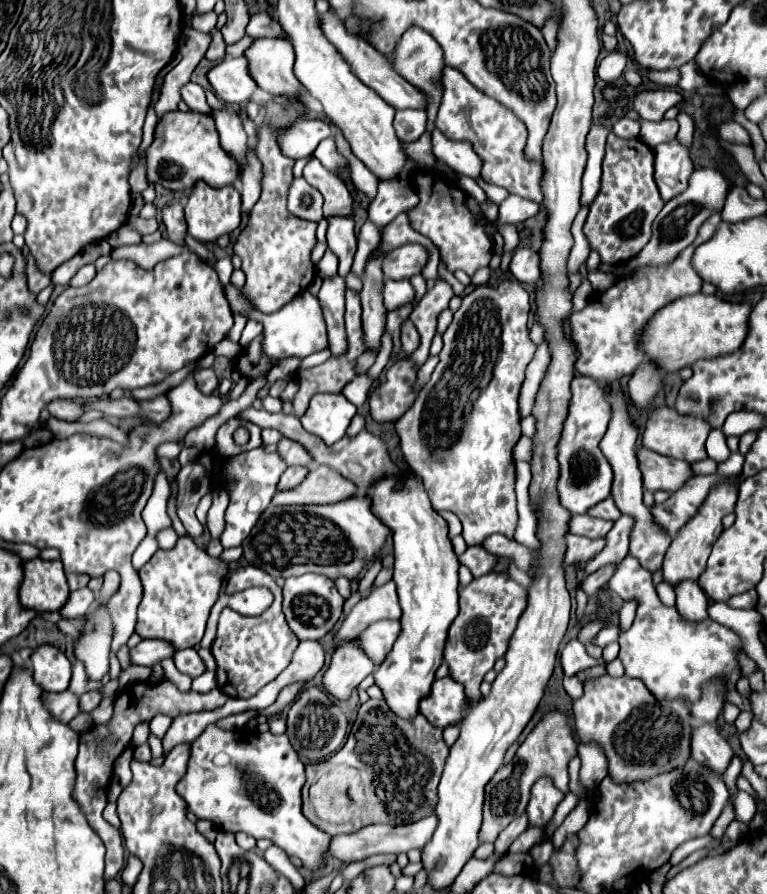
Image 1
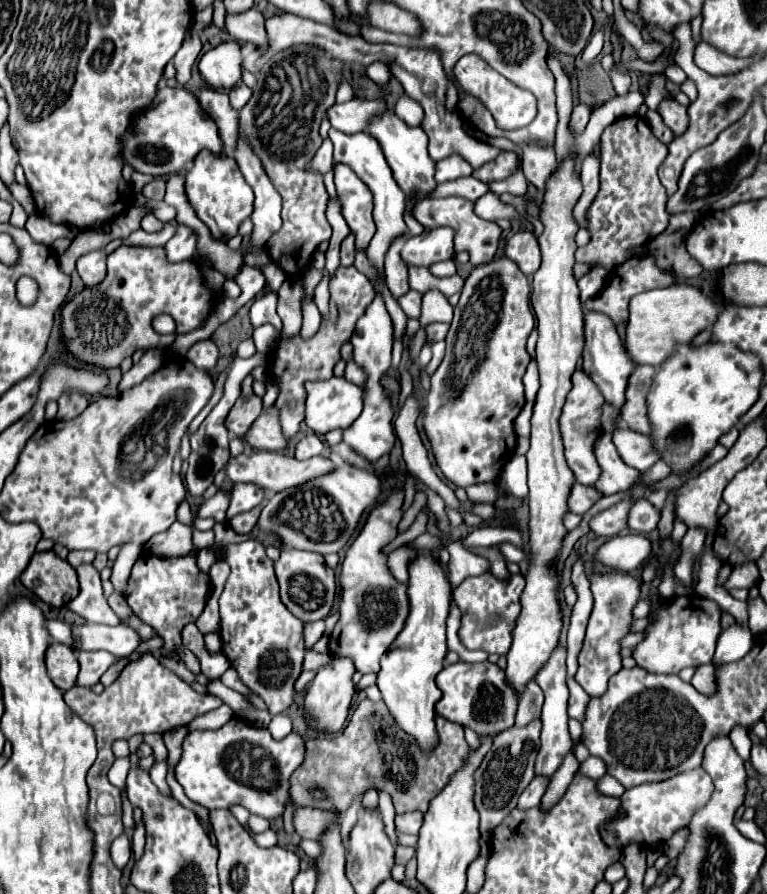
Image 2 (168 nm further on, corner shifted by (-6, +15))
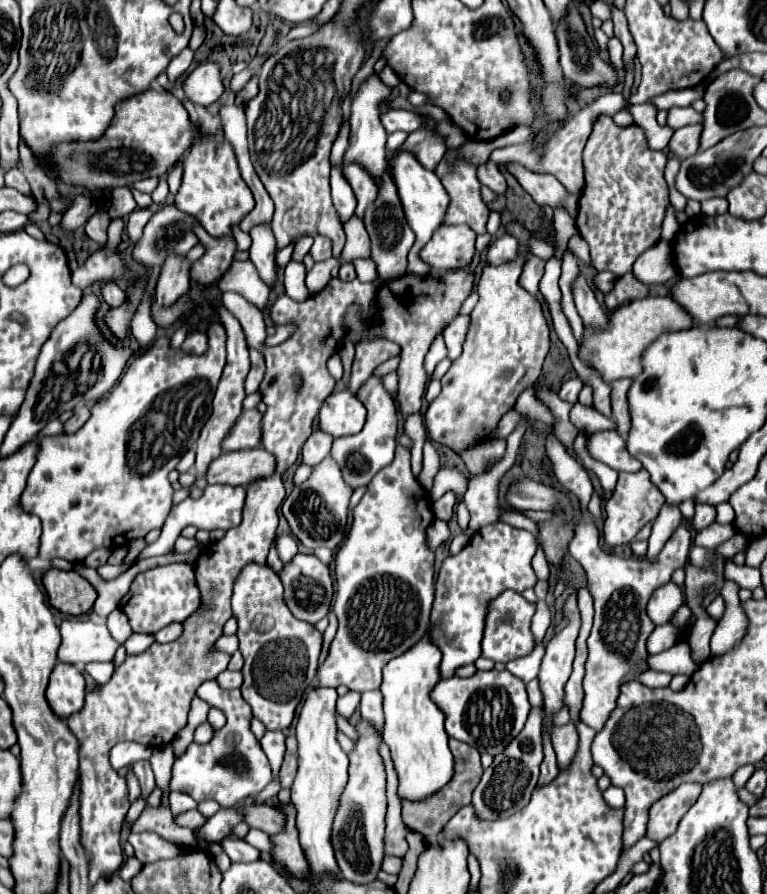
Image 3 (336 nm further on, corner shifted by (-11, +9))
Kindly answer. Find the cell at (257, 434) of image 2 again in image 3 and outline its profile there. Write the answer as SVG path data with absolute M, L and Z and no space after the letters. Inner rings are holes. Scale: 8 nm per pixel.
M245 410L241 418L231 428L231 434L223 440L223 450L247 450L259 448L259 430L261 426L261 412L259 410Z

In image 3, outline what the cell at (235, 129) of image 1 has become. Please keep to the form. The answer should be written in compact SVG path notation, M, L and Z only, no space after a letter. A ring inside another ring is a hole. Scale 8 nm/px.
M271 222L263 226L253 226L251 228L251 248L249 248L249 258L255 264L259 276L271 286L277 278L275 270L275 236L271 230Z

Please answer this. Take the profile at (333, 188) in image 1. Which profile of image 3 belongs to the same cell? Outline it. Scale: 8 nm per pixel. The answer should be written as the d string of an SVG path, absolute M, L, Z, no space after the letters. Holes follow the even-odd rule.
M347 164L343 168L343 174L345 174L349 186L353 188L355 198L357 198L355 216L359 216L359 220L363 220L367 206L371 206L371 202L375 202L375 198L377 198L377 186L375 186L373 178L367 174L367 170L363 170L357 164Z

